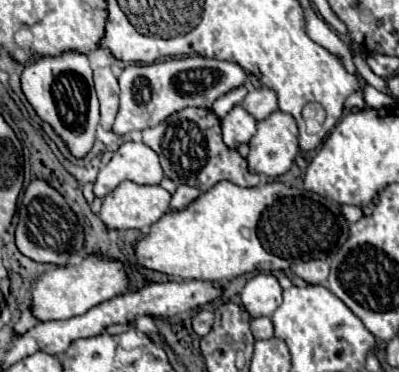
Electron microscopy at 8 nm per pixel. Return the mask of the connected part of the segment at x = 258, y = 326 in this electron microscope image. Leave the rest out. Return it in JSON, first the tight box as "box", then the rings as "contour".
{"box":[251,318,273,340],"contour":[[[251,318],[251,332],[255,340],[269,340],[273,338],[273,324],[271,318]]]}

